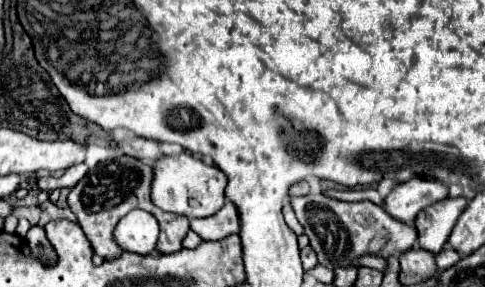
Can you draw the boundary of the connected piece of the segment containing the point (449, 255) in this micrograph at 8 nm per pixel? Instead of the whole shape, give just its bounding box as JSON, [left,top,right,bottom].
[436,249,460,271]

